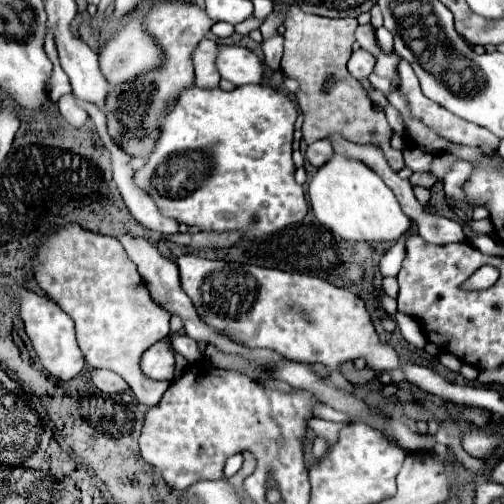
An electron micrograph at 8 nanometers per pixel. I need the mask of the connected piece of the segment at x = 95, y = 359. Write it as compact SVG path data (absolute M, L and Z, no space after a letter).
M72 225L70 229L58 229L58 233L46 237L46 241L42 241L42 245L38 247L34 269L36 281L46 291L46 295L54 299L74 319L78 345L84 353L86 363L90 367L110 369L118 373L130 383L136 399L142 405L156 405L162 399L164 391L170 387L170 381L152 381L150 377L146 377L140 371L140 357L148 347L152 347L156 341L170 333L170 313L150 297L134 261L128 259L122 243L116 241L116 237L84 231L80 229L80 225Z

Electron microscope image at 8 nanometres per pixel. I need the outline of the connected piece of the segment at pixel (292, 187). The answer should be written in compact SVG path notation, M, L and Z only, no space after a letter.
M264 85L236 87L234 91L198 89L188 87L178 105L168 113L162 135L148 163L136 171L136 185L140 189L150 187L158 209L166 217L174 217L186 225L194 225L200 231L244 231L244 237L254 239L272 235L288 225L300 223L308 211L302 185L296 183L296 165L292 161L292 133L298 117L298 109L292 97L280 89Z

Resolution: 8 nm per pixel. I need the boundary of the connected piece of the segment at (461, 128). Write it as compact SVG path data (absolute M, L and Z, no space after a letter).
M400 61L398 73L402 81L402 93L406 95L410 109L414 111L414 117L424 121L428 127L432 127L434 131L438 131L442 137L446 137L452 143L472 145L472 147L480 147L486 143L494 151L498 149L500 139L494 133L490 133L488 129L482 129L480 125L454 117L454 113L450 113L448 109L442 109L442 105L424 97L418 77L414 75L414 71L410 69L406 61Z

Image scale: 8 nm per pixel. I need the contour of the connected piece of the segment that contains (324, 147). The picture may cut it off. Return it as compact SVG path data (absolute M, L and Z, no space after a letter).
M326 138L314 142L306 150L306 159L316 167L321 167L326 161L330 161L332 155L334 155L334 147Z

